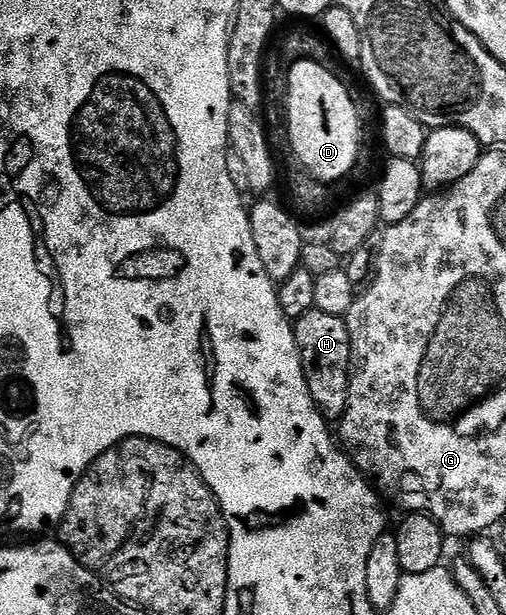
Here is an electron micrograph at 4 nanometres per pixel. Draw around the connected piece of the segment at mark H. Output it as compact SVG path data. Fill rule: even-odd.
M310 310L305 316L294 319L295 339L309 384L309 392L315 407L328 420L342 418L349 404L349 380L351 379L351 341L346 317L338 318L329 312Z

